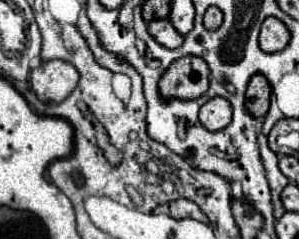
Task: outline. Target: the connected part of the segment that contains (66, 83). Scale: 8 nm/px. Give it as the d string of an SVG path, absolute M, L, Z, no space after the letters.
M52 59L44 61L40 67L36 67L30 75L30 85L36 91L38 99L60 103L76 89L80 79L80 73L76 73L74 65L68 65L68 61Z

